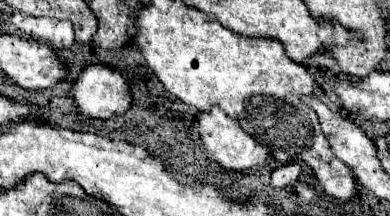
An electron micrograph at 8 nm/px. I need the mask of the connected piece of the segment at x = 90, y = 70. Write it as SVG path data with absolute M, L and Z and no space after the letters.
M91 65L77 77L73 99L85 117L111 119L131 107L133 93L117 69Z

